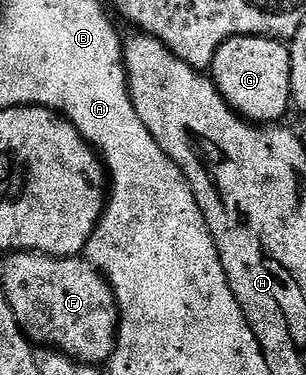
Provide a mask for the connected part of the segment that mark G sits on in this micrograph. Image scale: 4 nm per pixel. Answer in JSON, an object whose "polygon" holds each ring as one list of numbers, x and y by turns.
{"polygon":[[233,36,213,49,209,79,227,107,251,122,265,121,262,119,273,110,278,100,280,60,274,57,274,42,268,36]]}

